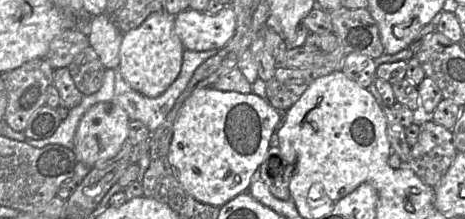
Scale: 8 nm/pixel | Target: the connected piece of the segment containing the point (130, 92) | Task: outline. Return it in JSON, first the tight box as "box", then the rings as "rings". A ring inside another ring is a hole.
{"box":[112,49,219,136],"rings":[[[212,49],[212,50],[208,50],[204,52],[185,50],[183,53],[181,71],[177,79],[169,86],[169,88],[163,94],[161,94],[160,96],[156,98],[146,97],[138,93],[137,91],[133,90],[123,79],[121,73],[118,72],[118,70],[115,70],[115,74],[116,74],[115,91],[114,91],[114,97],[113,97],[112,102],[115,105],[123,108],[127,112],[130,120],[133,120],[133,121],[138,120],[138,121],[143,122],[149,129],[150,136],[151,136],[154,132],[156,132],[159,126],[161,126],[163,122],[166,120],[167,115],[173,109],[180,95],[186,89],[196,69],[201,64],[203,64],[206,60],[215,56],[218,51],[219,50],[216,50],[216,49]]]}

